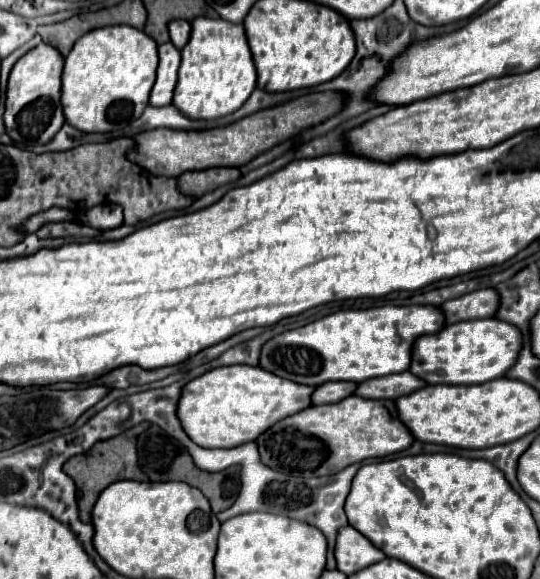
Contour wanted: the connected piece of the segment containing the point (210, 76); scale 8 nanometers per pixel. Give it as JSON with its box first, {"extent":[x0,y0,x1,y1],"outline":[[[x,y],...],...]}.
{"extent":[173,16,257,120],"outline":[[[197,16],[191,22],[191,36],[181,50],[179,86],[175,88],[173,104],[187,118],[213,120],[227,116],[243,106],[257,88],[257,70],[245,38],[243,24],[233,24],[223,18]]]}

